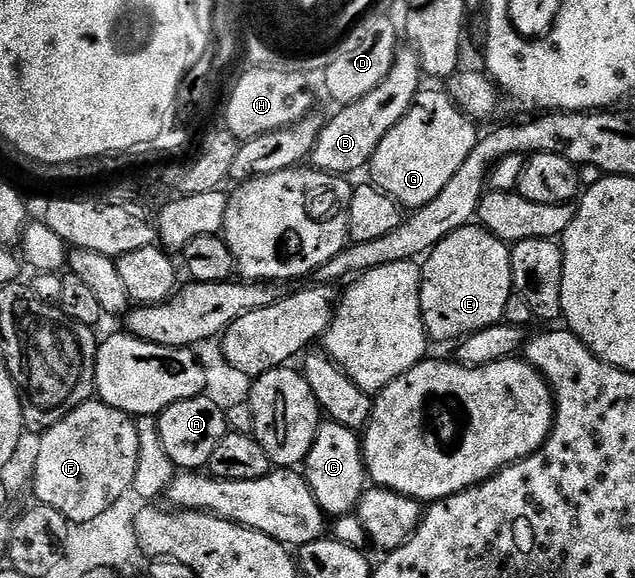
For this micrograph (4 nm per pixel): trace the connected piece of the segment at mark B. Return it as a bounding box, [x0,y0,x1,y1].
[310,45,425,176]

